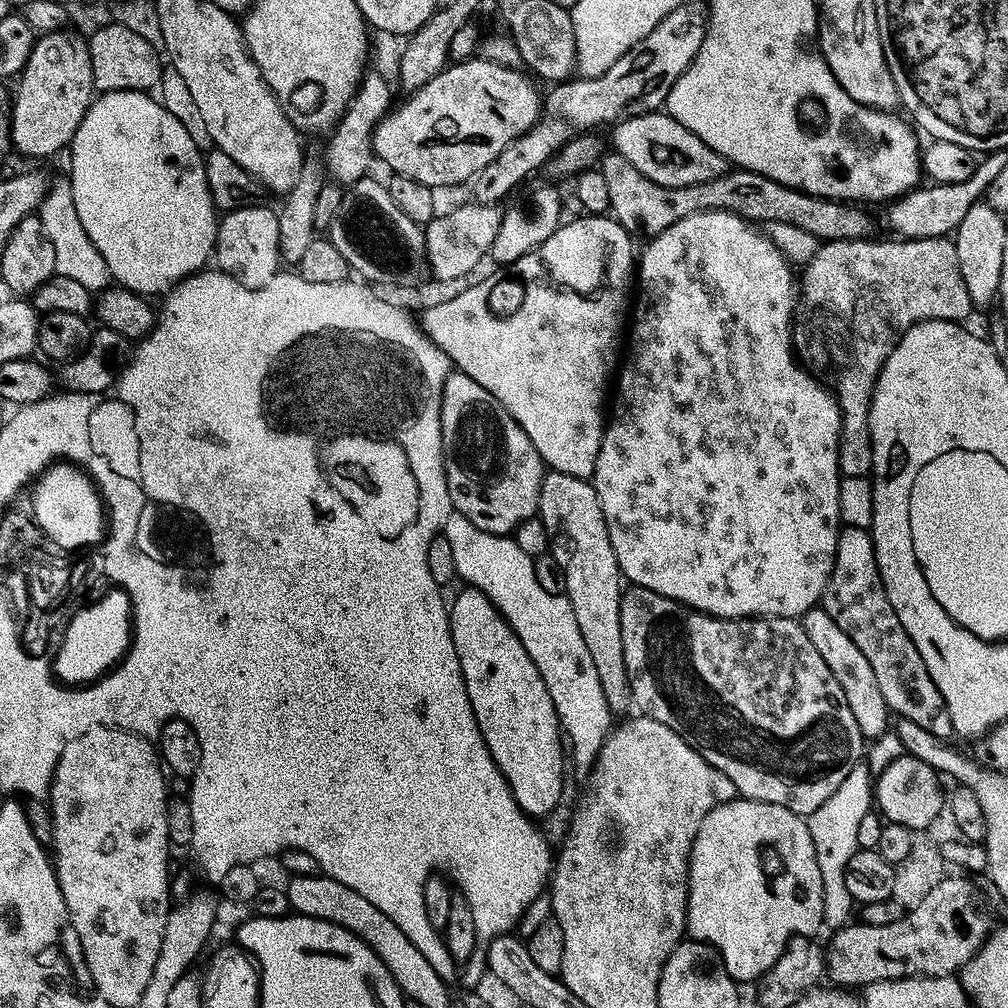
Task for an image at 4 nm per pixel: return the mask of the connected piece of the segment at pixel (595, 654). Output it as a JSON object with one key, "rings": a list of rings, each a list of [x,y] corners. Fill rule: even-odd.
{"rings":[[[545,471],[544,481],[540,487],[538,518],[546,528],[550,555],[558,558],[558,566],[562,566],[562,574],[566,574],[564,595],[574,610],[574,619],[578,622],[582,639],[586,641],[586,650],[590,650],[590,658],[594,658],[594,668],[598,670],[598,682],[602,682],[608,708],[612,713],[620,714],[633,707],[630,673],[626,670],[622,654],[620,625],[622,573],[618,566],[618,558],[614,558],[614,546],[610,546],[610,534],[606,530],[606,518],[602,518],[602,506],[598,506],[598,494],[588,480],[574,478],[561,472]]]}

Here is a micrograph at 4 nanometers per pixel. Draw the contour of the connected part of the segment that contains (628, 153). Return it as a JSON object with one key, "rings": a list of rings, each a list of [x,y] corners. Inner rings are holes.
{"rings":[[[657,110],[628,116],[611,125],[612,144],[615,155],[626,158],[638,174],[650,178],[650,182],[658,182],[658,186],[677,188],[678,186],[698,186],[698,182],[712,182],[730,170],[728,159],[718,150],[706,146],[694,130],[686,130],[682,122],[678,122],[667,111]]]}

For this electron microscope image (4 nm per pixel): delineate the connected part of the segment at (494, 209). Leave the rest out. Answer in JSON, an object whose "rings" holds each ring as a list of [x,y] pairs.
{"rings":[[[467,202],[446,216],[432,218],[424,228],[427,267],[442,282],[454,282],[468,275],[489,255],[501,225],[503,209],[496,204]]]}

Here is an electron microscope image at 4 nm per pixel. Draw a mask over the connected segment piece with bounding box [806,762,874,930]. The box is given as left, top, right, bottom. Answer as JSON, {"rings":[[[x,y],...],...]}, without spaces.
{"rings":[[[857,762],[838,790],[814,810],[806,819],[810,830],[810,842],[814,842],[814,858],[818,858],[818,870],[822,873],[822,914],[824,924],[835,930],[844,927],[853,919],[854,901],[846,888],[846,866],[858,851],[858,826],[862,818],[874,808],[874,776],[868,765]]]}

